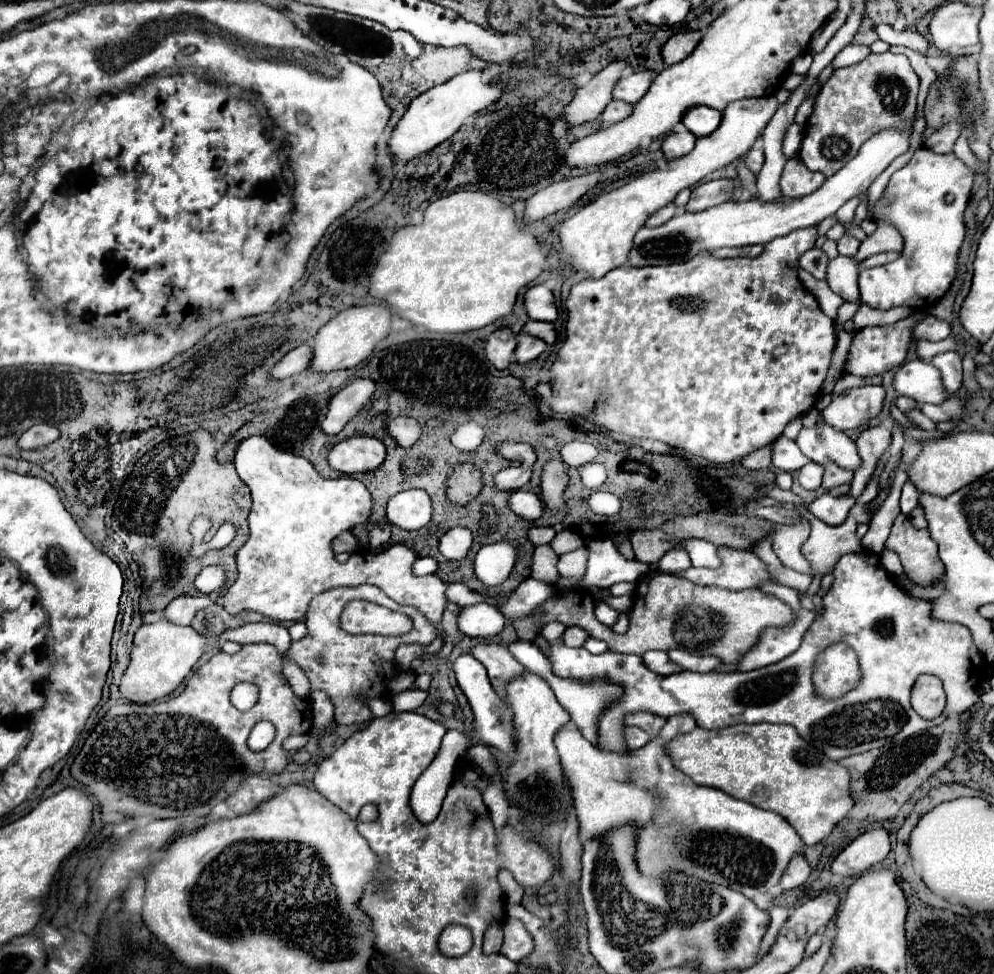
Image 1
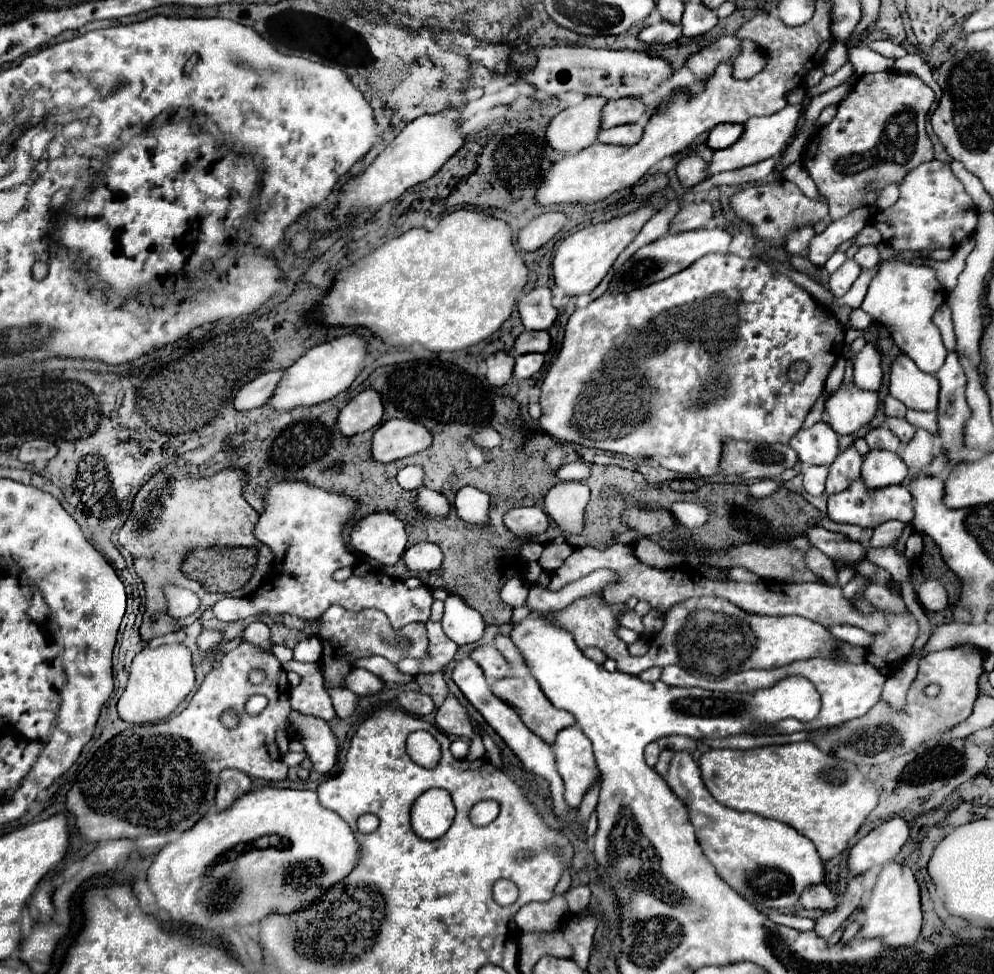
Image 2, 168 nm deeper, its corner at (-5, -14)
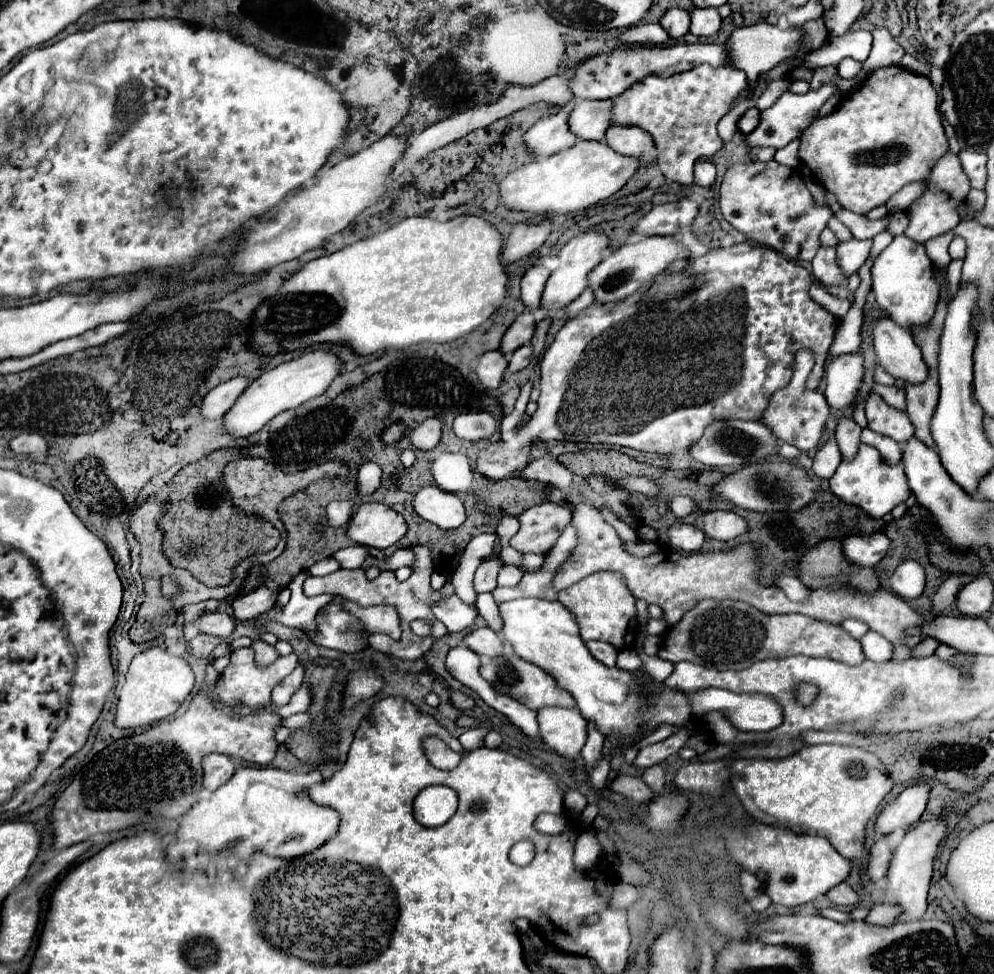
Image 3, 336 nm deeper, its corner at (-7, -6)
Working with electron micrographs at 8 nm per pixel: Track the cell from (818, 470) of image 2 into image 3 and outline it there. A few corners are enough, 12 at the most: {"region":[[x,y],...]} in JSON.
{"region":[[836,441],[822,445],[814,457],[812,471],[830,479],[842,457]]}

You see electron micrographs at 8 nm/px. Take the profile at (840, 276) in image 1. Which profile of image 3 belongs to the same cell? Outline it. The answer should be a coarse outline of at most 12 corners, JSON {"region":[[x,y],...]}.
{"region":[[872,241],[838,245],[838,267],[846,277],[866,263]]}

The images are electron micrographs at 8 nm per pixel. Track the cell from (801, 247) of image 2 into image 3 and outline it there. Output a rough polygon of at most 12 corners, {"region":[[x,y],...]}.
{"region":[[836,247],[816,251],[812,273],[822,285],[842,285]]}

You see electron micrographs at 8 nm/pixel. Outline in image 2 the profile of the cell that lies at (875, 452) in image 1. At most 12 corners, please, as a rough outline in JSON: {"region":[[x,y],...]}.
{"region":[[888,427],[866,433],[870,449],[898,451],[900,439]]}

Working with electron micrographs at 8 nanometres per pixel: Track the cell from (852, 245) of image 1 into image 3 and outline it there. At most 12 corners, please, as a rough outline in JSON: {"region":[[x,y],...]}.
{"region":[[878,233],[872,239],[870,259],[876,259],[892,241],[892,233]]}

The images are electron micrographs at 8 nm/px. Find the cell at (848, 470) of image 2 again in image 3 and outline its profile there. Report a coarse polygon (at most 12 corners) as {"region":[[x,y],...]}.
{"region":[[852,419],[838,423],[842,459],[856,457],[862,429]]}

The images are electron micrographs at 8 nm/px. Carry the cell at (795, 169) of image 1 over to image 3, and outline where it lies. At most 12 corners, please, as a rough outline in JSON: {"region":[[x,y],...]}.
{"region":[[736,163],[724,219],[788,259],[810,261],[832,211],[800,171]]}

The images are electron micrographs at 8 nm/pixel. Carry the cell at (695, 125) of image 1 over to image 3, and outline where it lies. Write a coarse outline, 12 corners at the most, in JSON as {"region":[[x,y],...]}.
{"region":[[748,109],[736,127],[740,133],[748,135],[754,131],[760,119],[758,109]]}

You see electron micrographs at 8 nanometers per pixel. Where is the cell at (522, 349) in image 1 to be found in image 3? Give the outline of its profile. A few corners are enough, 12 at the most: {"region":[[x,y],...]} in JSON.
{"region":[[532,345],[512,353],[508,369],[522,371],[532,359]]}

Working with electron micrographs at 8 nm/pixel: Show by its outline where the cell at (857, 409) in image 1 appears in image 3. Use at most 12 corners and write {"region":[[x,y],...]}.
{"region":[[860,353],[826,367],[824,397],[832,409],[856,403],[864,383]]}

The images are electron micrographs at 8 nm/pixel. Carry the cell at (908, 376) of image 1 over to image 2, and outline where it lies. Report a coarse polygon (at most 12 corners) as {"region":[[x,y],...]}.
{"region":[[898,353],[890,395],[908,409],[938,407],[938,379]]}

